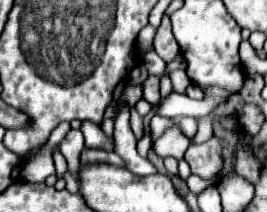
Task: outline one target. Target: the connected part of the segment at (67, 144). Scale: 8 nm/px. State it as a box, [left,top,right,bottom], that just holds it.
[59,130,85,180]

